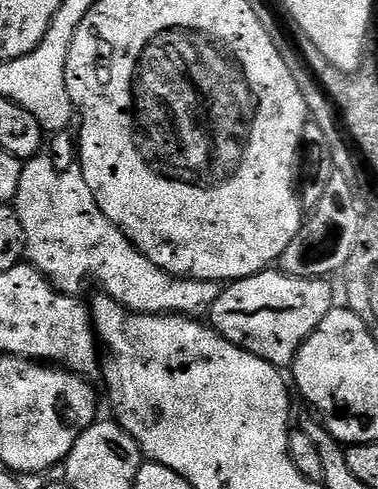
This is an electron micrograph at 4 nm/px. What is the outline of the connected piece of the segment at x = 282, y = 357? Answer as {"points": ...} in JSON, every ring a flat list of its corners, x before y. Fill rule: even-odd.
{"points":[[268,269,253,277,236,279,235,282,226,284,220,290,217,301,209,312,210,326,214,327,218,335,225,337,225,341,269,361,274,367,290,368,294,364,299,347,333,309,336,300,334,301,335,295,331,292,329,284,327,279,298,279,292,275,283,274,279,269]]}

